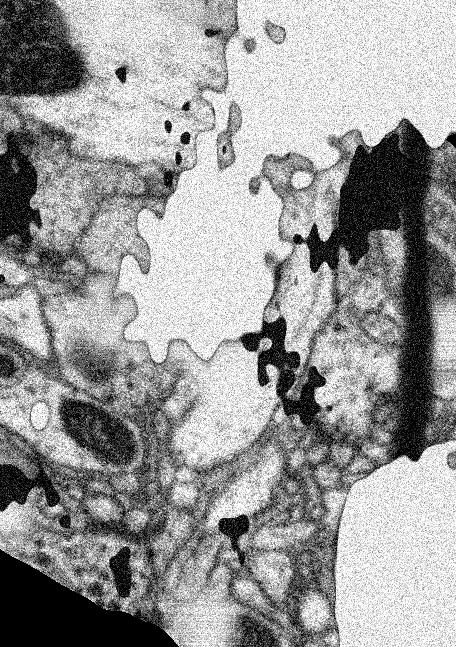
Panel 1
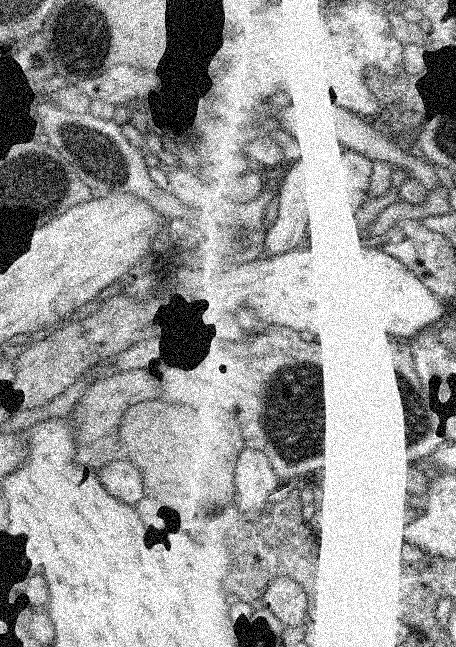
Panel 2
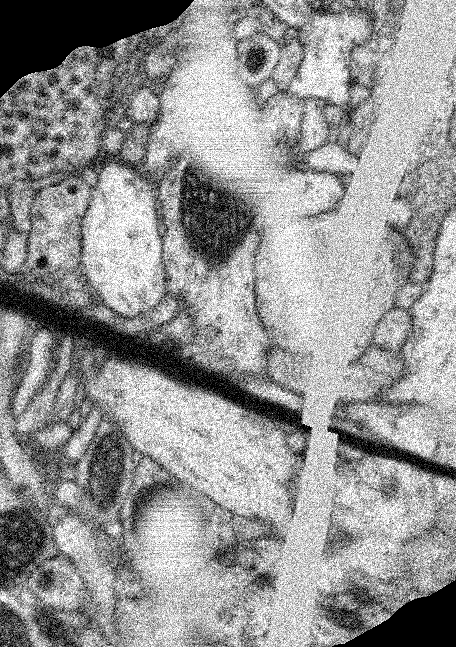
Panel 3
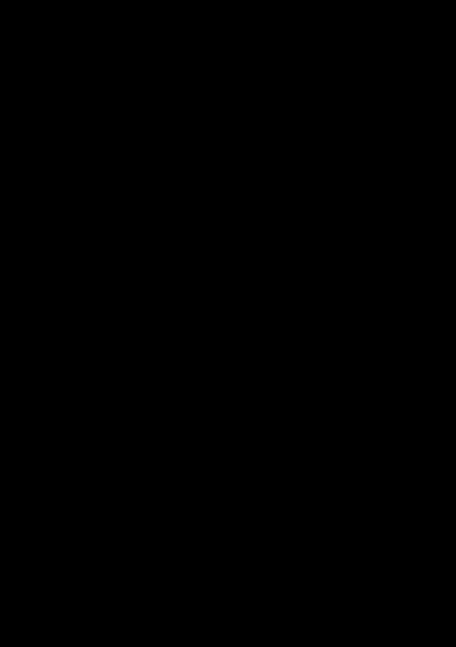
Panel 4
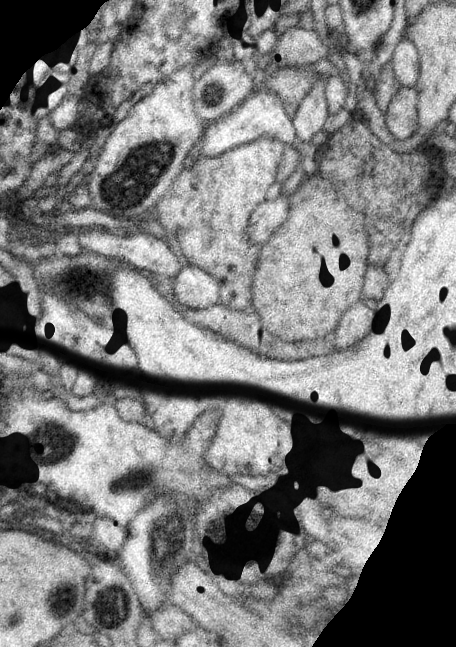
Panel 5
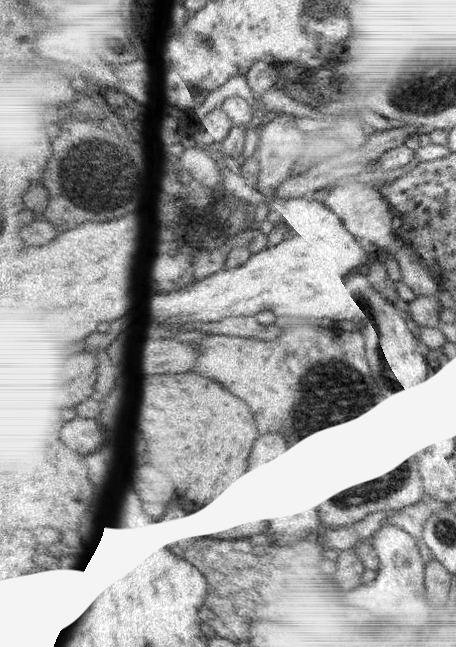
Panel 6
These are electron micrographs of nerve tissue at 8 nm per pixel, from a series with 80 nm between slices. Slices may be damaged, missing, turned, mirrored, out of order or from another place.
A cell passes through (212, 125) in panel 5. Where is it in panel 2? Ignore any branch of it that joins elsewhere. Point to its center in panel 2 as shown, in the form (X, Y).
(447, 531)

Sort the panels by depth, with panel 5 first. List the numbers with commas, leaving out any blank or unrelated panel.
5, 1, 6, 2, 3

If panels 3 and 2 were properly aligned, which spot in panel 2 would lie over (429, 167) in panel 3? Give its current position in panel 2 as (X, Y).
(275, 556)

